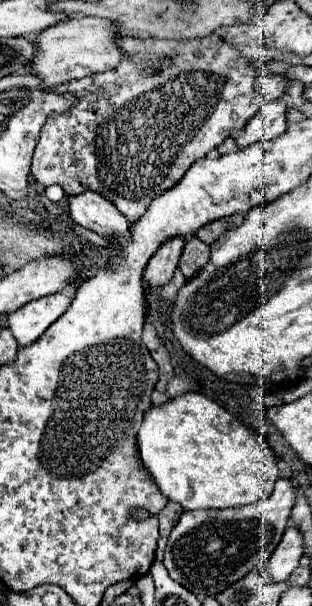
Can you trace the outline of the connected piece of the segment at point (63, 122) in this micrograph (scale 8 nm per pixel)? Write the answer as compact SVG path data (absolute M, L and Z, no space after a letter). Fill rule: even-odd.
M251 23L219 27L213 35L185 41L117 37L117 47L125 53L119 67L49 89L55 93L73 93L77 105L73 105L69 113L49 115L35 147L31 173L43 187L61 185L65 195L77 195L85 189L95 191L135 223L149 203L159 193L177 185L197 159L205 157L235 131L243 129L261 105L285 95L291 81L285 73L271 71L265 65L251 65L255 55L249 43L261 39L261 35L257 25ZM163 59L169 59L169 65L157 71Z

